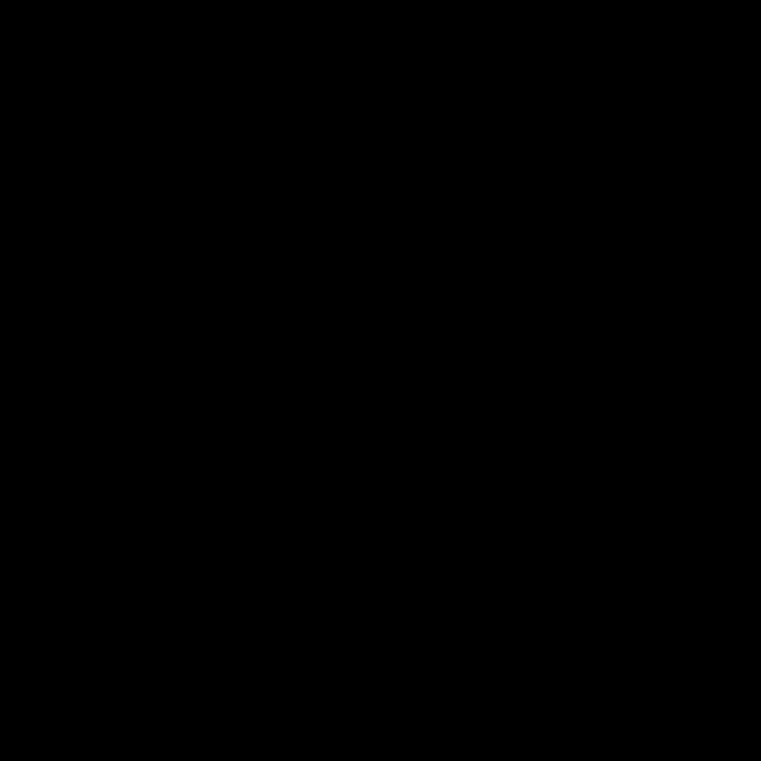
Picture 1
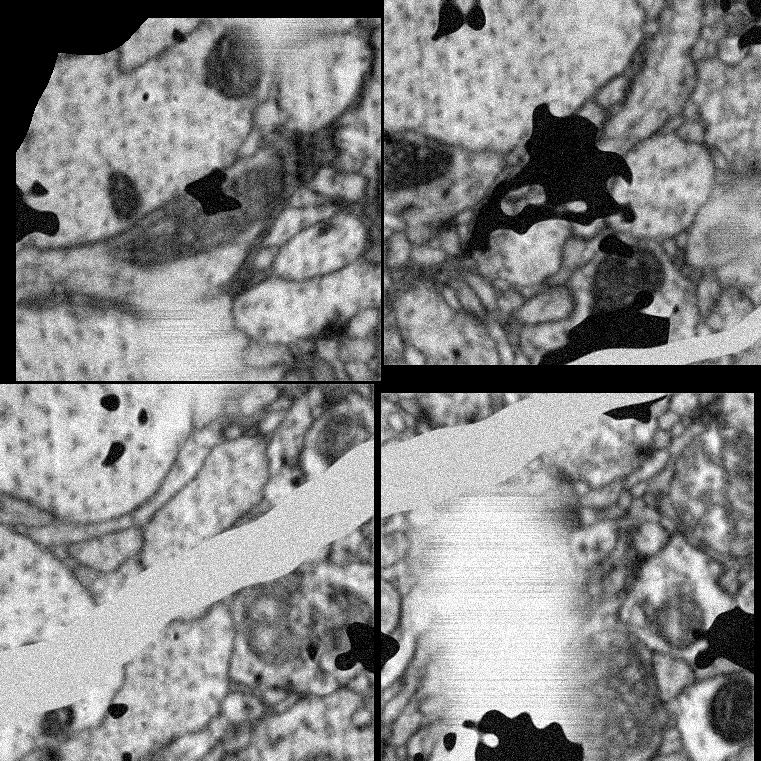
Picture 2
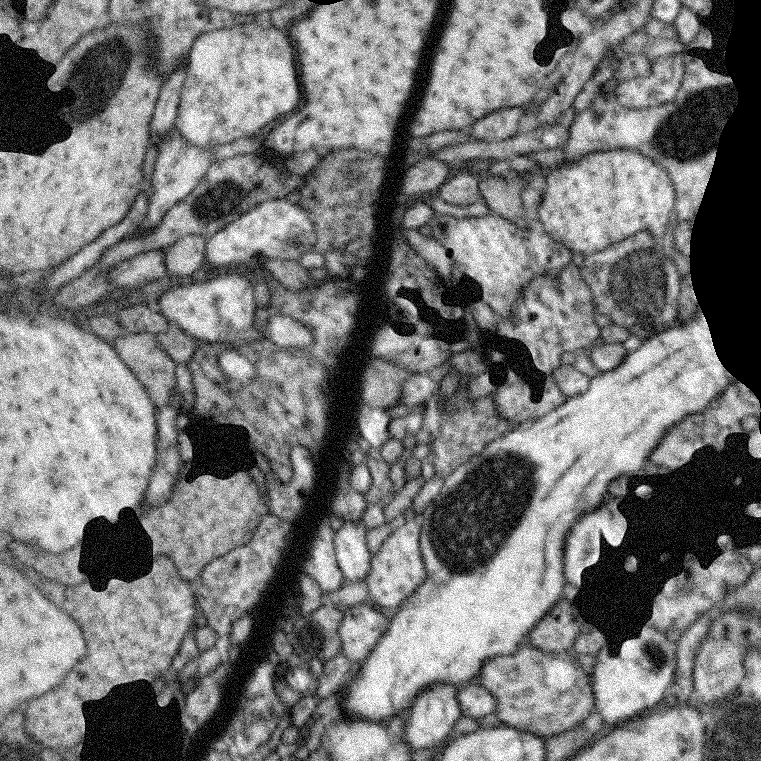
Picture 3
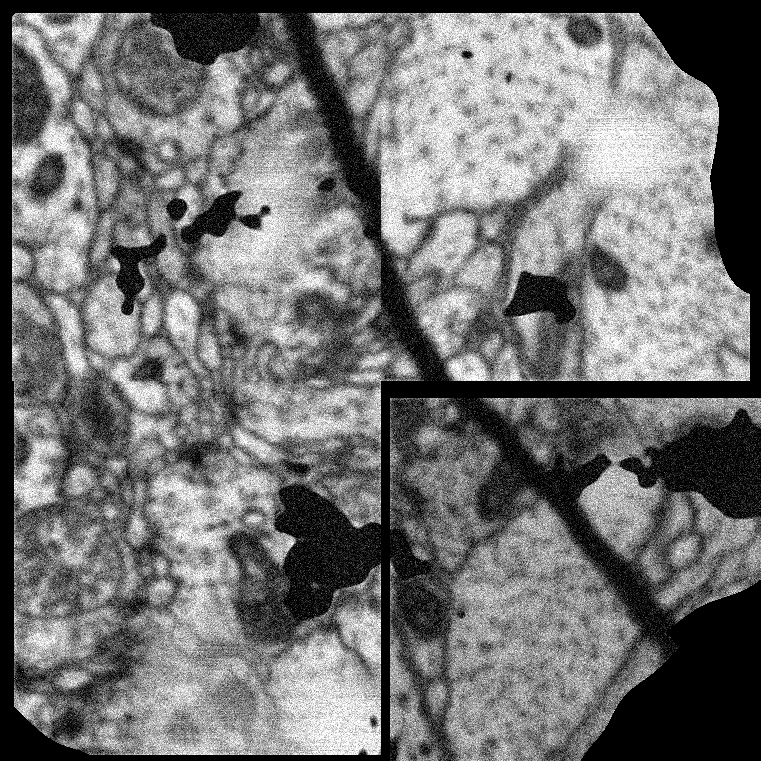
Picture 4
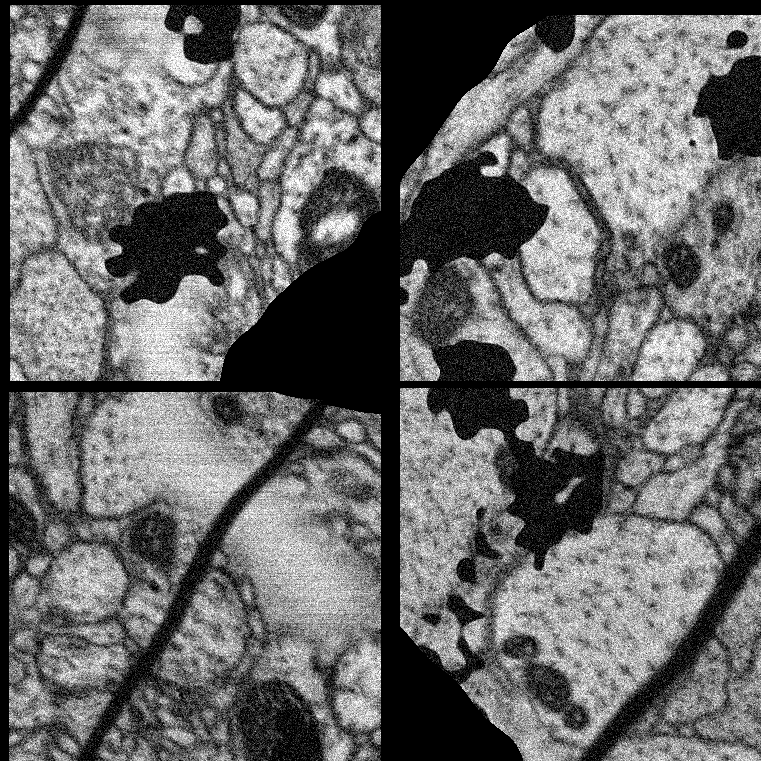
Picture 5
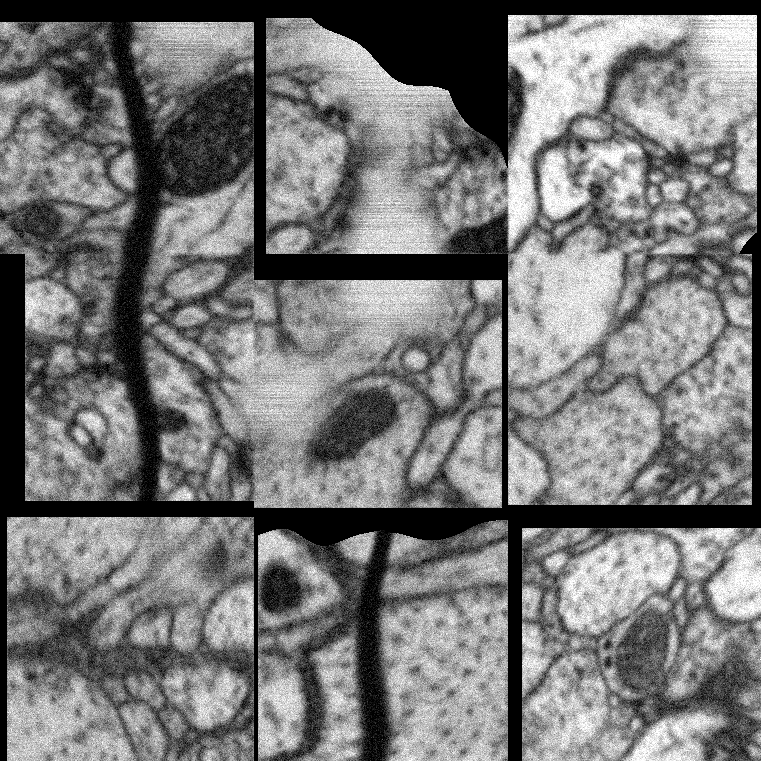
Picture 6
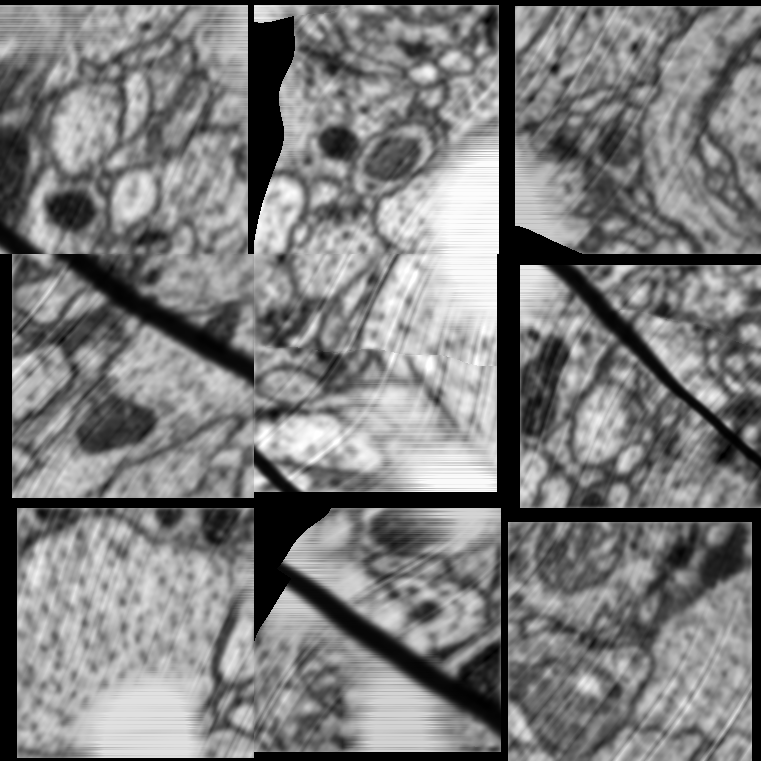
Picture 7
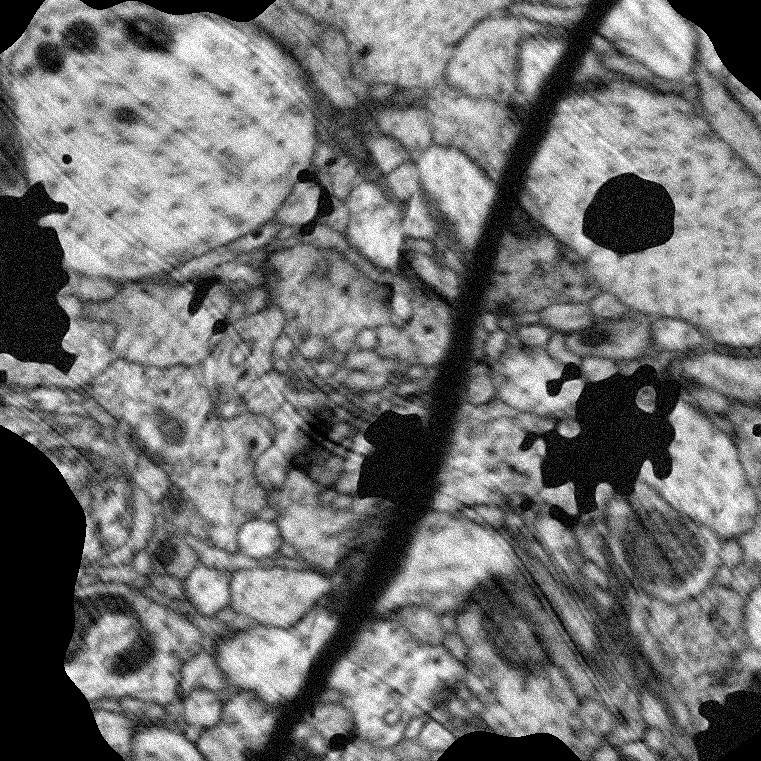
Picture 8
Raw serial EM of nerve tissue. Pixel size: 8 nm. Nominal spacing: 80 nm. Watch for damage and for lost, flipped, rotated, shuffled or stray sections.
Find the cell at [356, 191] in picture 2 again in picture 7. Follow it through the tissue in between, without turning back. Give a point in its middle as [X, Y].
[43, 299]

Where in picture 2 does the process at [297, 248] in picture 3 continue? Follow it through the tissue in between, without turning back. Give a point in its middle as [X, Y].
[319, 251]

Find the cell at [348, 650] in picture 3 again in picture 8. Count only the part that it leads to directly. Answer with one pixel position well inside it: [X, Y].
[209, 589]

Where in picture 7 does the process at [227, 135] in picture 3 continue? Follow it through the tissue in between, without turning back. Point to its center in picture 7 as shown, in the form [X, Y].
[19, 385]

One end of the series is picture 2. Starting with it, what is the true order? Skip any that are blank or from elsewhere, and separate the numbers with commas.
2, 4, 7, 5, 8, 6, 3

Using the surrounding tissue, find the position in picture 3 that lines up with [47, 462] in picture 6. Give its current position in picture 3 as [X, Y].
[300, 399]

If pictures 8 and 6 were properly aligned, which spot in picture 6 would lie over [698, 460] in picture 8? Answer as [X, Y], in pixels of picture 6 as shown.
[620, 566]

